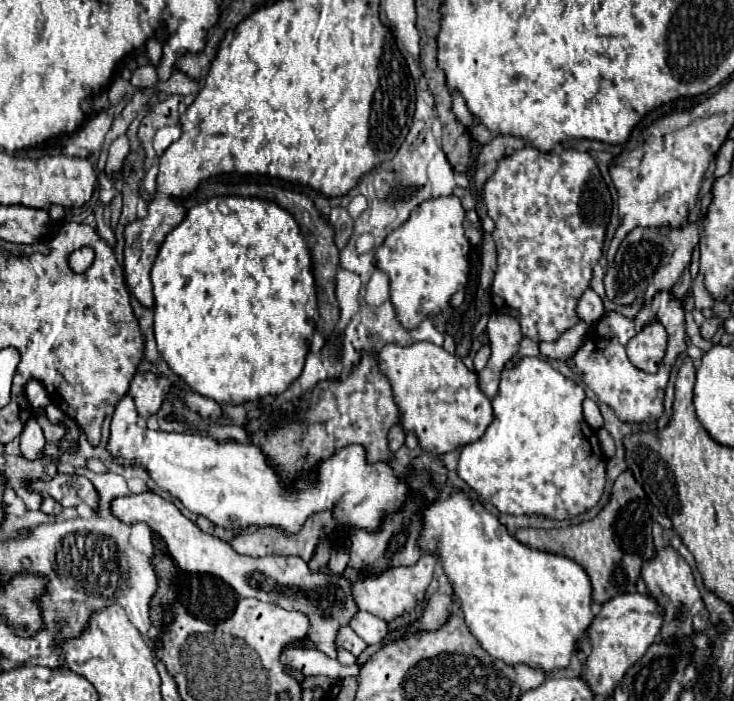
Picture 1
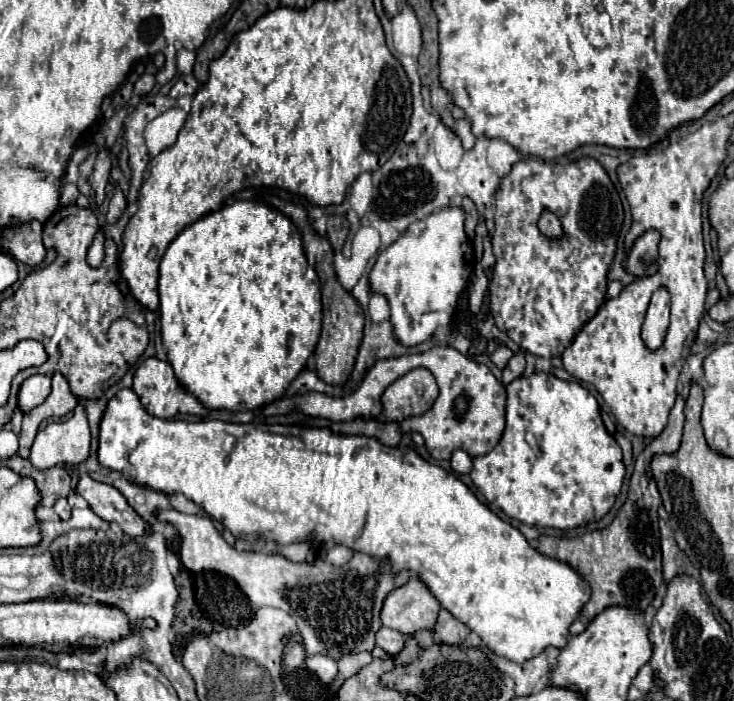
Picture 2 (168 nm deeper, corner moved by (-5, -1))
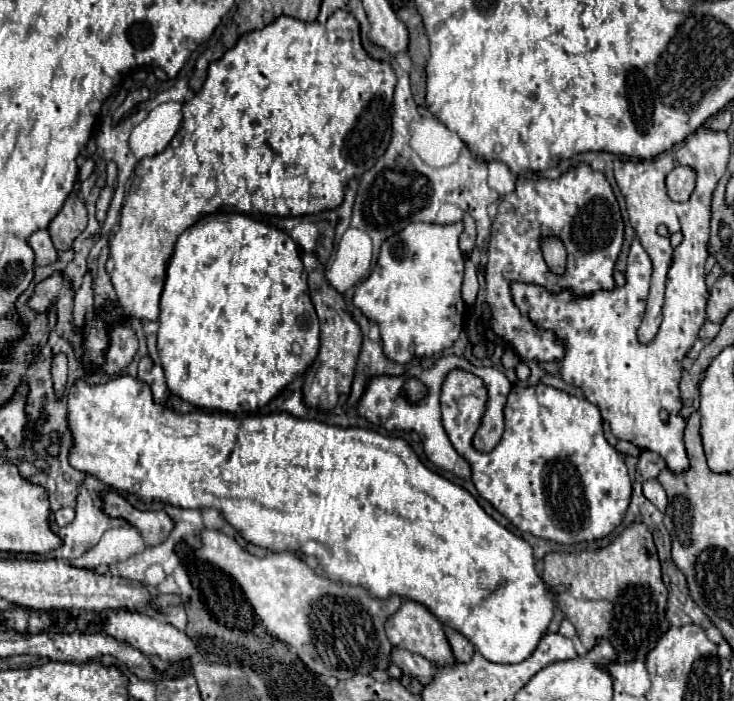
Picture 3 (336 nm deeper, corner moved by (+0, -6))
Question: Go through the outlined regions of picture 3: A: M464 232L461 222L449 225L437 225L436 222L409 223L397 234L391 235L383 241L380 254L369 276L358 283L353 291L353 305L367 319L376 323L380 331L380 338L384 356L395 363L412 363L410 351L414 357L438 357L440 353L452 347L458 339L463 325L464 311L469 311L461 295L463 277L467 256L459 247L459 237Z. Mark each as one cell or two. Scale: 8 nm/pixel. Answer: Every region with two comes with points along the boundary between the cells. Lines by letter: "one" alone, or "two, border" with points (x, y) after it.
A: one

